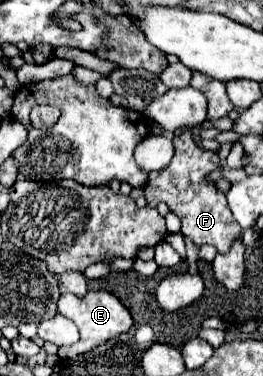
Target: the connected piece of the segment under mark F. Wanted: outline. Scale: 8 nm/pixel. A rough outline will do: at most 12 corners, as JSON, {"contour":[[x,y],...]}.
{"contour":[[190,129],[148,175],[148,207],[166,201],[182,233],[218,253],[242,233],[204,175],[220,165]]}

